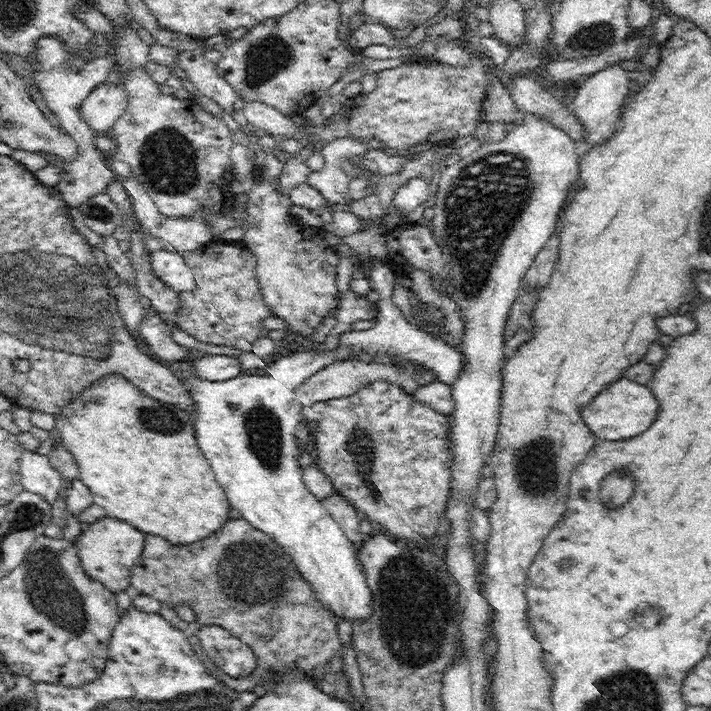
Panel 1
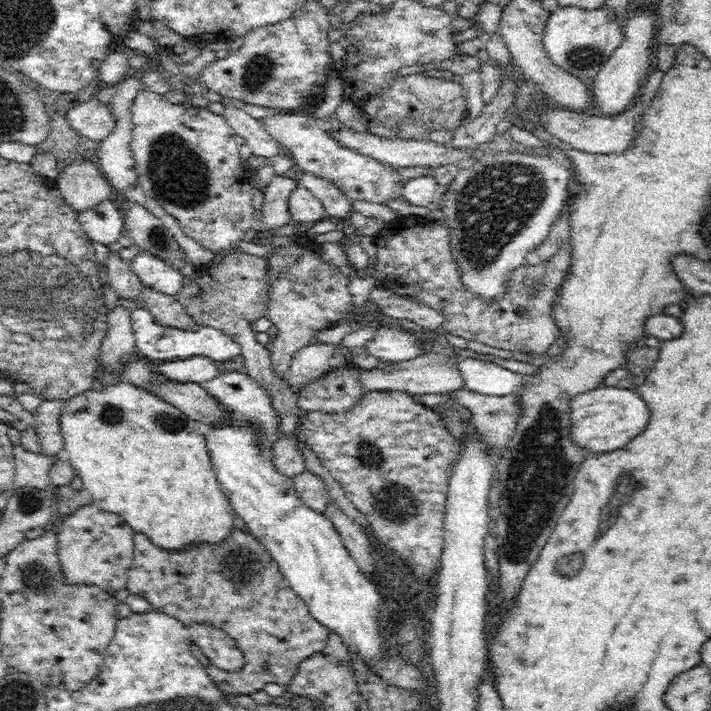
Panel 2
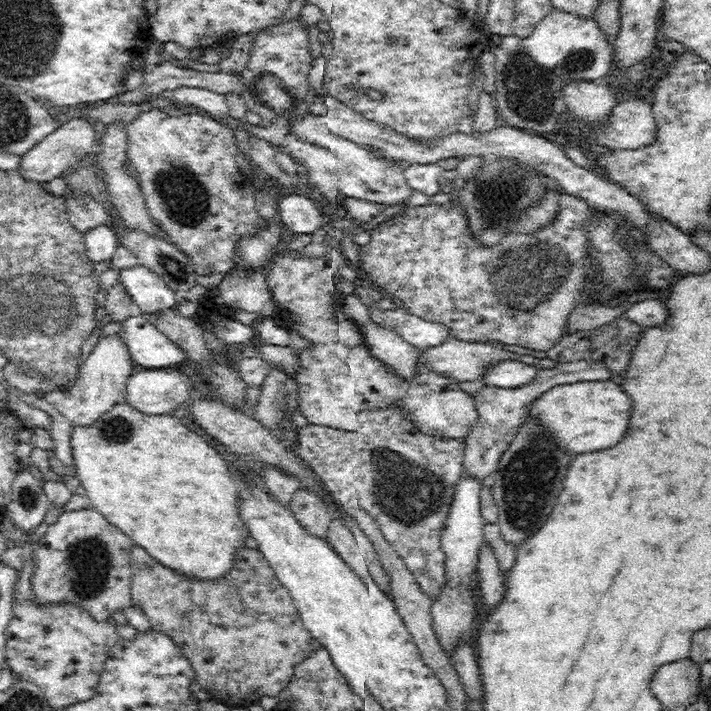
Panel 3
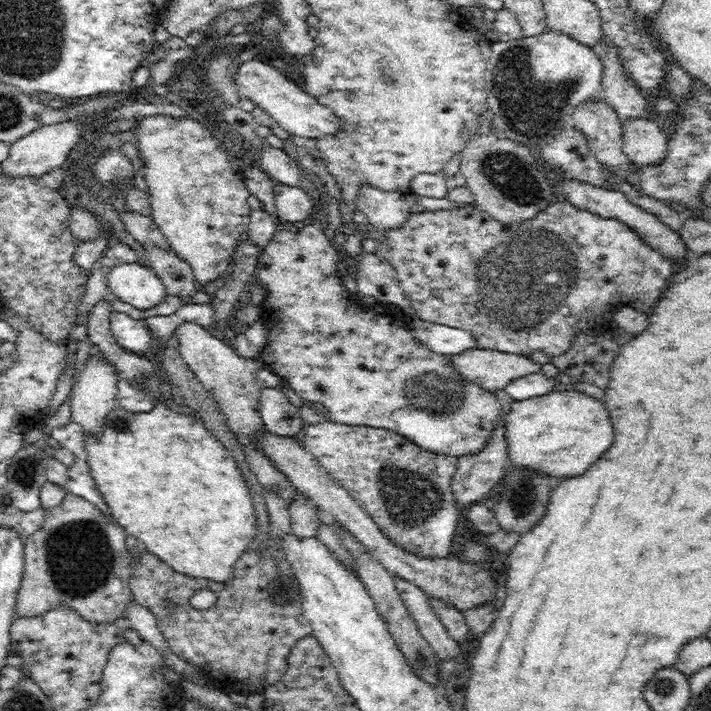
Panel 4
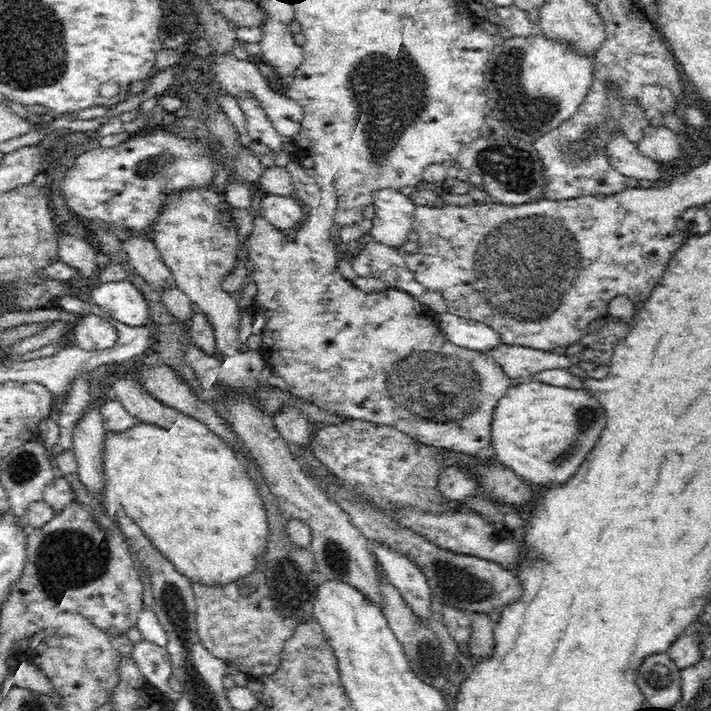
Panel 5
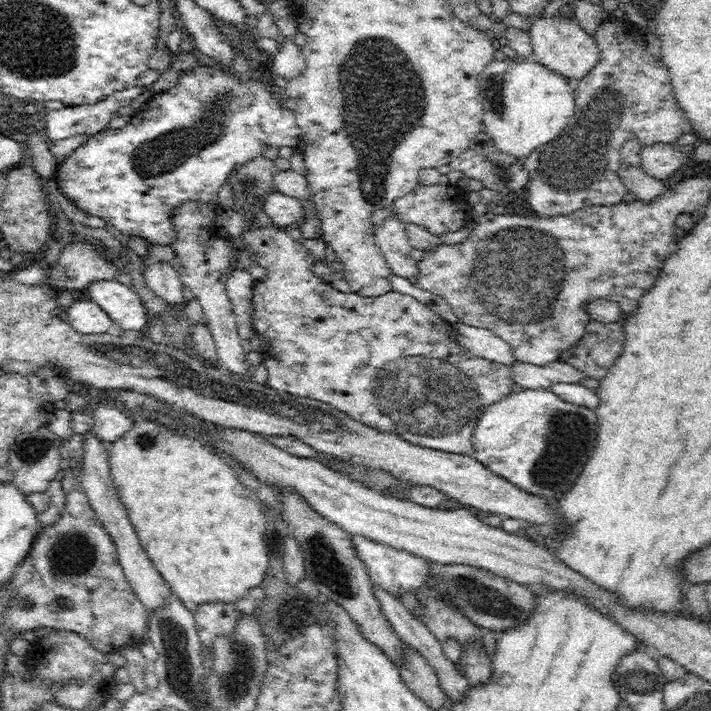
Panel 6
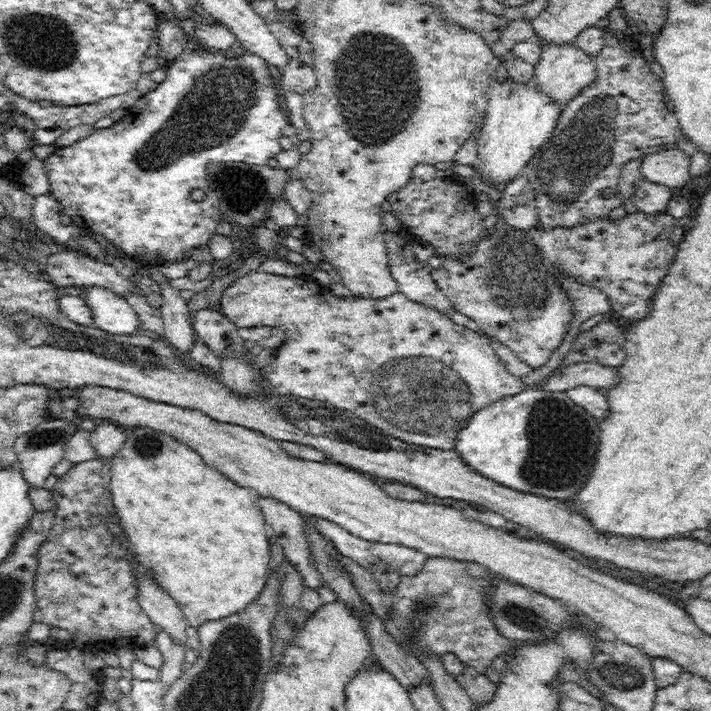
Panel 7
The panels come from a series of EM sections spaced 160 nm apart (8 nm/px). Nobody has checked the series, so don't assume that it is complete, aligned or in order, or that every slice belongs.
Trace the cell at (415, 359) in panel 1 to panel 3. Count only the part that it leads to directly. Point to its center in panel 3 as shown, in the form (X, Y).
(507, 374)

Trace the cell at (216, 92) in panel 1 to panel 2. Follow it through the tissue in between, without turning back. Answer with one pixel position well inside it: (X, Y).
(262, 144)

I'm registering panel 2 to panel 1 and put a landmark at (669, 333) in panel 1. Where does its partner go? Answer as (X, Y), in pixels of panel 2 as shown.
(674, 338)

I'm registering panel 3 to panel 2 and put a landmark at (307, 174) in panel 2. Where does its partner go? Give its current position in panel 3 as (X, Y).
(307, 183)

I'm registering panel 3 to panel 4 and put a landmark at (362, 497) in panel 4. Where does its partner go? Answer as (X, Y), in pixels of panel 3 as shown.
(362, 488)

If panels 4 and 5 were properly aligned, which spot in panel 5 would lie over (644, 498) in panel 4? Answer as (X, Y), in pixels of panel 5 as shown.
(648, 490)

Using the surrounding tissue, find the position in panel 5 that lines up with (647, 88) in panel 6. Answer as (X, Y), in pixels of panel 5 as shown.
(651, 80)

